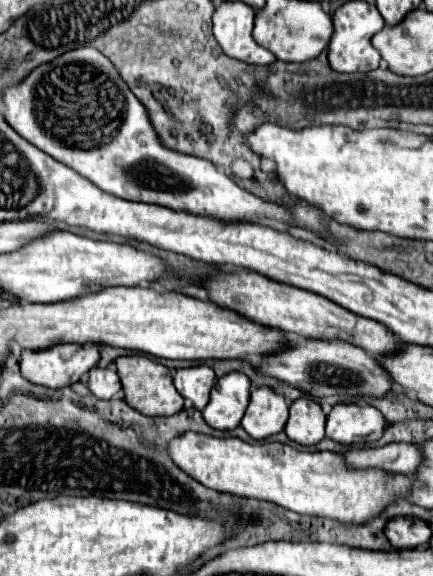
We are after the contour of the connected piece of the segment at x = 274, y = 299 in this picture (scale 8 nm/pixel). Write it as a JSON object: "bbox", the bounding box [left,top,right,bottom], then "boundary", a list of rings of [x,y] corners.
{"bbox":[205,270,401,358],"boundary":[[[247,270],[219,272],[211,280],[207,280],[205,288],[209,292],[209,300],[213,300],[215,304],[231,308],[253,322],[261,322],[269,328],[279,328],[283,332],[303,336],[307,340],[349,340],[349,344],[357,344],[375,358],[385,356],[385,352],[393,352],[393,348],[401,344],[397,336],[383,324],[371,318],[361,318],[345,310],[343,306],[327,300],[325,296],[271,280],[261,274],[251,274]]]}

